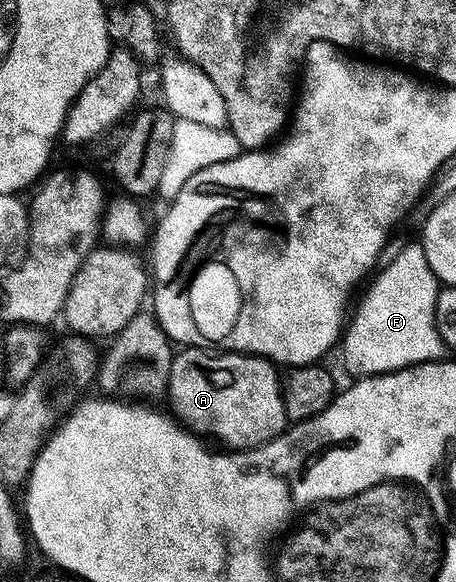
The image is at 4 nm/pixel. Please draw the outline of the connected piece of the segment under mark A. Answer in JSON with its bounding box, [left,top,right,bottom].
[166,346,290,450]

